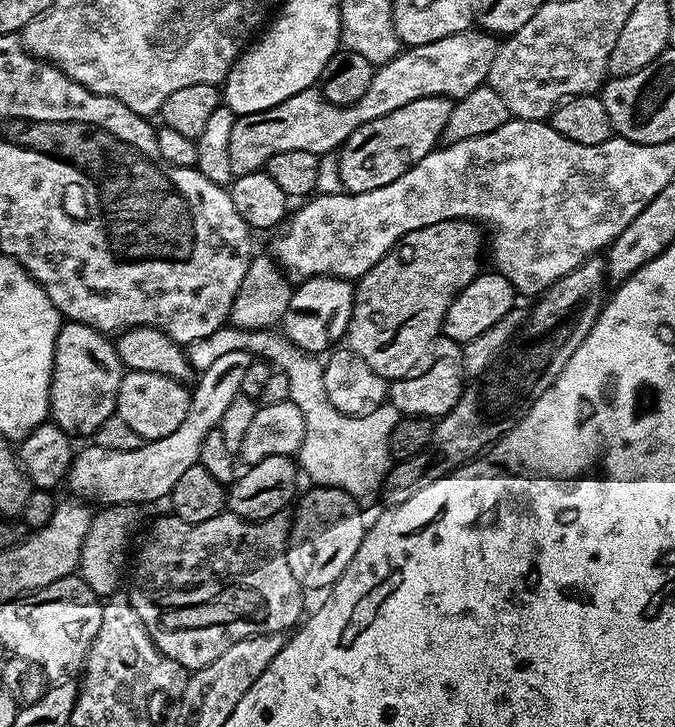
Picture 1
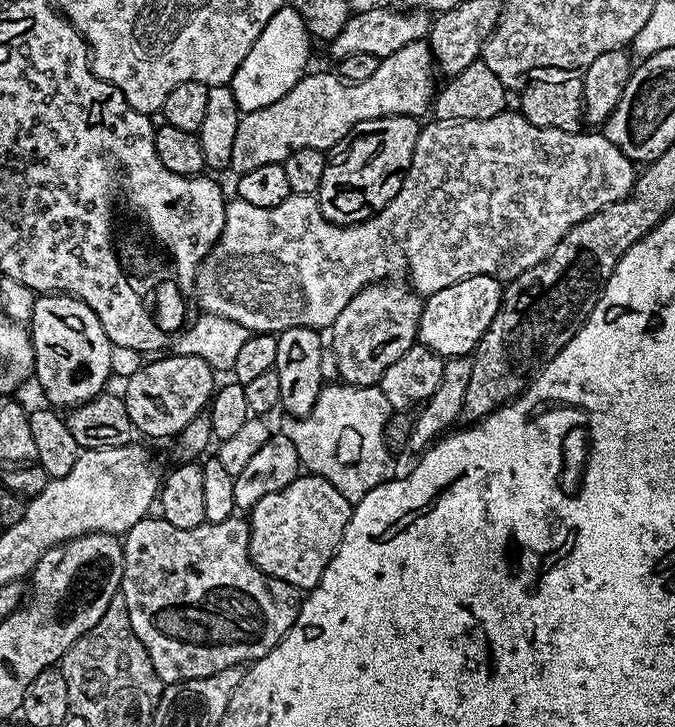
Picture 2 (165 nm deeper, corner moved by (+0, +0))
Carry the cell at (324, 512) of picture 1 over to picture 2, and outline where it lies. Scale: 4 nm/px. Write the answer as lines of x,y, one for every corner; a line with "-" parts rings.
301,474
284,484
282,490
266,494
250,509
250,558
268,576
311,590
322,578
330,558
334,558
352,510
353,505
330,482
320,476

